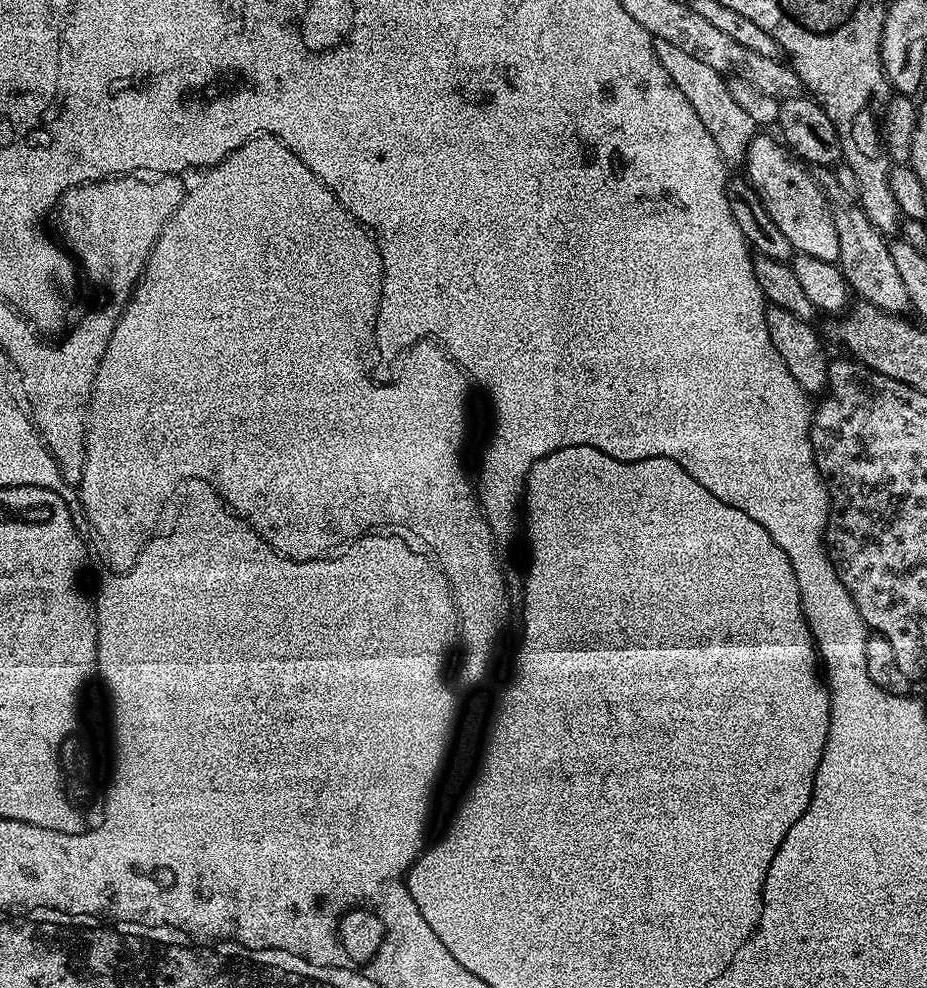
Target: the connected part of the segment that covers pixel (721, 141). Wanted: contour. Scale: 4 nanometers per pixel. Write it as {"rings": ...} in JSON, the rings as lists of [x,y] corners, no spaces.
{"rings":[[[655,39],[653,44],[663,69],[671,76],[671,80],[675,82],[682,94],[690,99],[690,106],[694,107],[694,112],[698,114],[698,118],[709,131],[711,138],[717,143],[725,163],[743,163],[747,157],[749,143],[756,135],[758,126],[730,95],[727,79],[723,73],[714,70],[712,66],[699,61],[698,58],[691,57],[686,50],[679,49],[672,42]]]}

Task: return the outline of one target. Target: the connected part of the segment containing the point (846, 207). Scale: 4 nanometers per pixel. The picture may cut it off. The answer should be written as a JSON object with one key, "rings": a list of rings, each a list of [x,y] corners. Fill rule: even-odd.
{"rings":[[[814,164],[810,171],[832,211],[834,230],[838,230],[838,267],[848,279],[849,289],[855,295],[857,292],[861,301],[878,306],[883,312],[907,313],[910,305],[906,285],[894,266],[889,241],[877,232],[870,218],[866,218],[866,214],[860,209],[859,203],[842,190],[832,168]]]}

